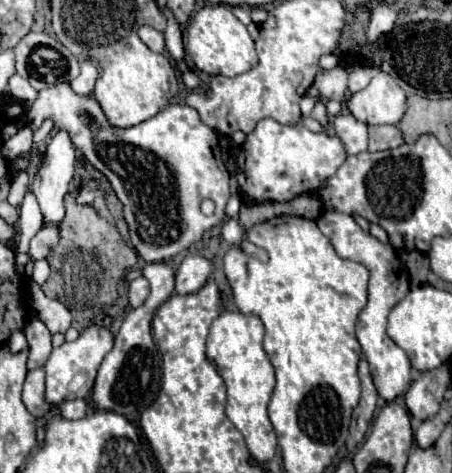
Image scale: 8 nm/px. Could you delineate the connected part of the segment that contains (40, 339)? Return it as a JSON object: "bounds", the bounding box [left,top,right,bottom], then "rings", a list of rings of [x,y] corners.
{"bounds":[25,317,51,369],"rings":[[[33,317],[25,327],[25,337],[29,343],[27,369],[37,369],[37,367],[45,365],[45,361],[51,355],[51,333],[49,333],[49,329],[37,317]]]}

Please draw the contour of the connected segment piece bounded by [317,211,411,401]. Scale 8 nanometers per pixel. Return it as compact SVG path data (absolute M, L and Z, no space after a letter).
M325 211L317 225L325 237L333 243L337 255L343 259L357 261L367 267L369 271L369 287L367 287L367 305L357 317L357 341L363 347L363 353L369 361L373 383L379 391L379 395L385 401L393 401L397 395L405 391L411 379L411 363L407 353L387 335L387 315L389 311L409 293L409 275L395 255L395 249L389 243L381 243L379 239L371 237L367 231L363 231L351 215L339 213L339 211Z

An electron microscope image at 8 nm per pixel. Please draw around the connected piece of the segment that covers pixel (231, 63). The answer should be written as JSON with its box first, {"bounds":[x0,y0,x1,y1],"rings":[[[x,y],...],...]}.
{"bounds":[187,5,257,77],"rings":[[[207,5],[191,17],[187,27],[187,49],[195,67],[207,75],[235,77],[257,65],[255,43],[249,37],[247,27],[231,13],[227,5]]]}

